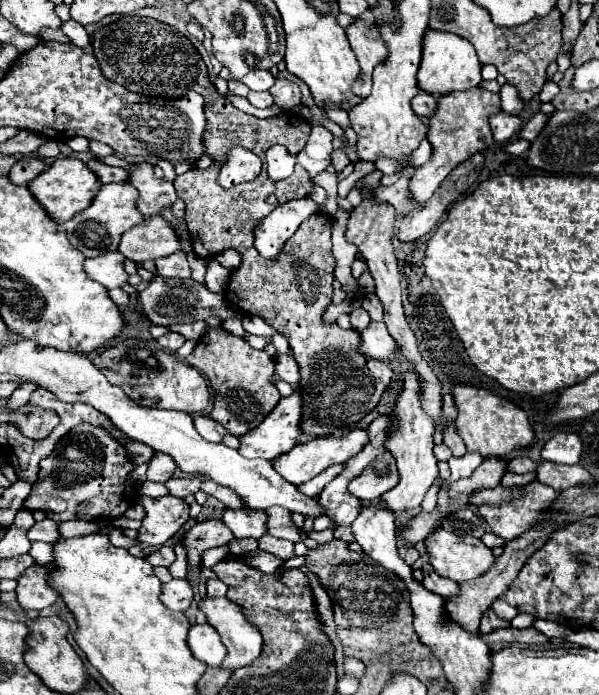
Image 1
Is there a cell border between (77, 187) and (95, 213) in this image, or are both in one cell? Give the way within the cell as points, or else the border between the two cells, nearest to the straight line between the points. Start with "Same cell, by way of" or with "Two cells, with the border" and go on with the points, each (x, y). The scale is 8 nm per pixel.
Two cells, with the border (58, 224), (66, 223), (75, 213), (80, 213), (83, 209), (87, 209), (95, 195), (99, 192), (99, 187), (102, 184)

